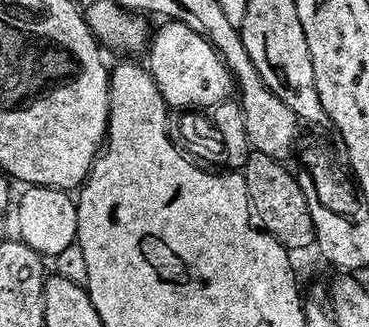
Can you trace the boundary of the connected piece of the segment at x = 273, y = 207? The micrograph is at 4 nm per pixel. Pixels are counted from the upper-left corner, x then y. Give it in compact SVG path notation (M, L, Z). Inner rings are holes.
M251 150L249 154L246 164L241 164L240 170L248 189L253 218L263 231L280 241L280 245L287 251L297 253L305 247L313 248L316 240L312 213L308 209L308 201L304 197L304 189L298 183L297 174L293 170L290 172L283 160L268 157L268 153Z

